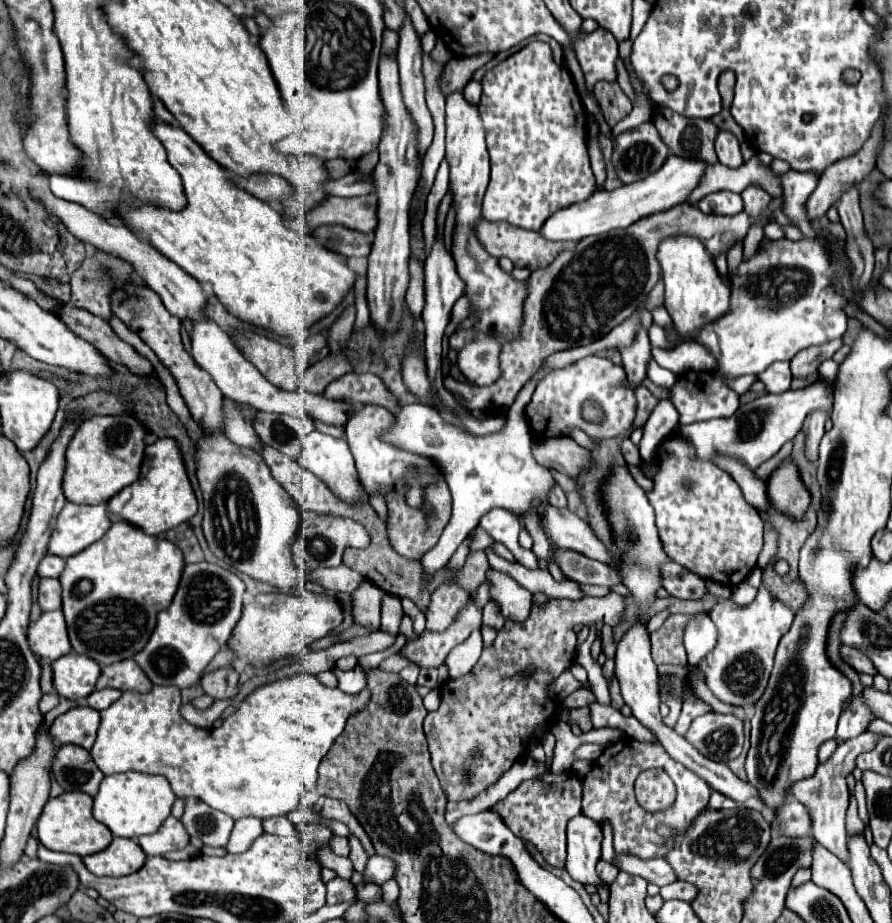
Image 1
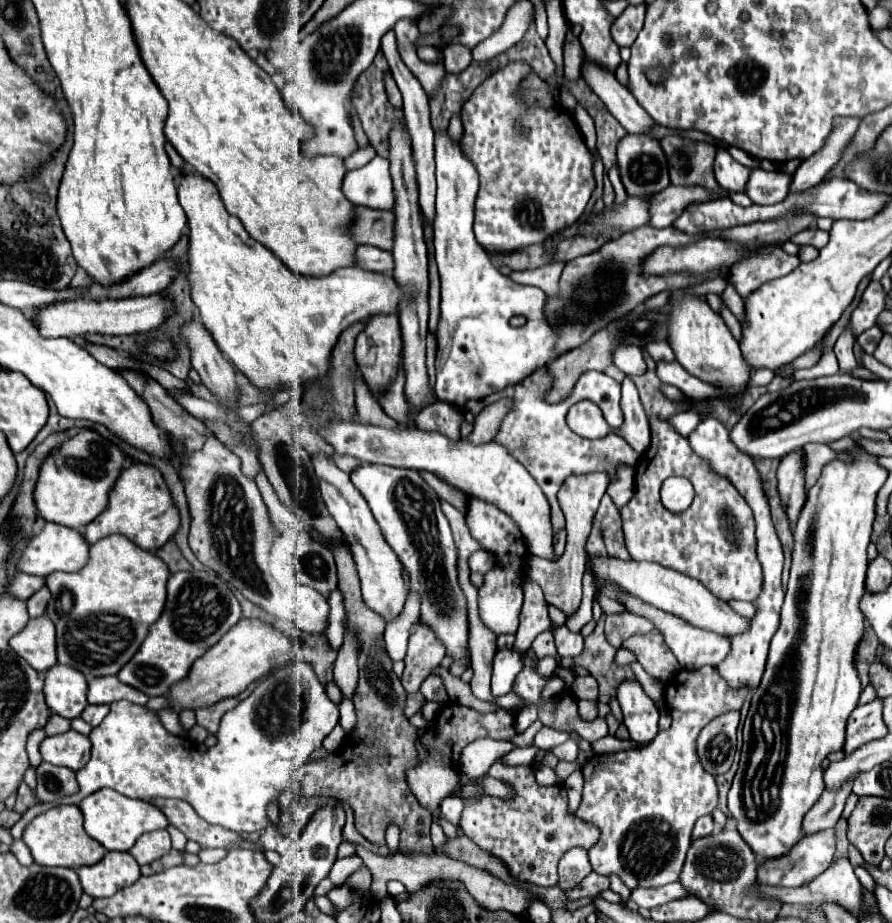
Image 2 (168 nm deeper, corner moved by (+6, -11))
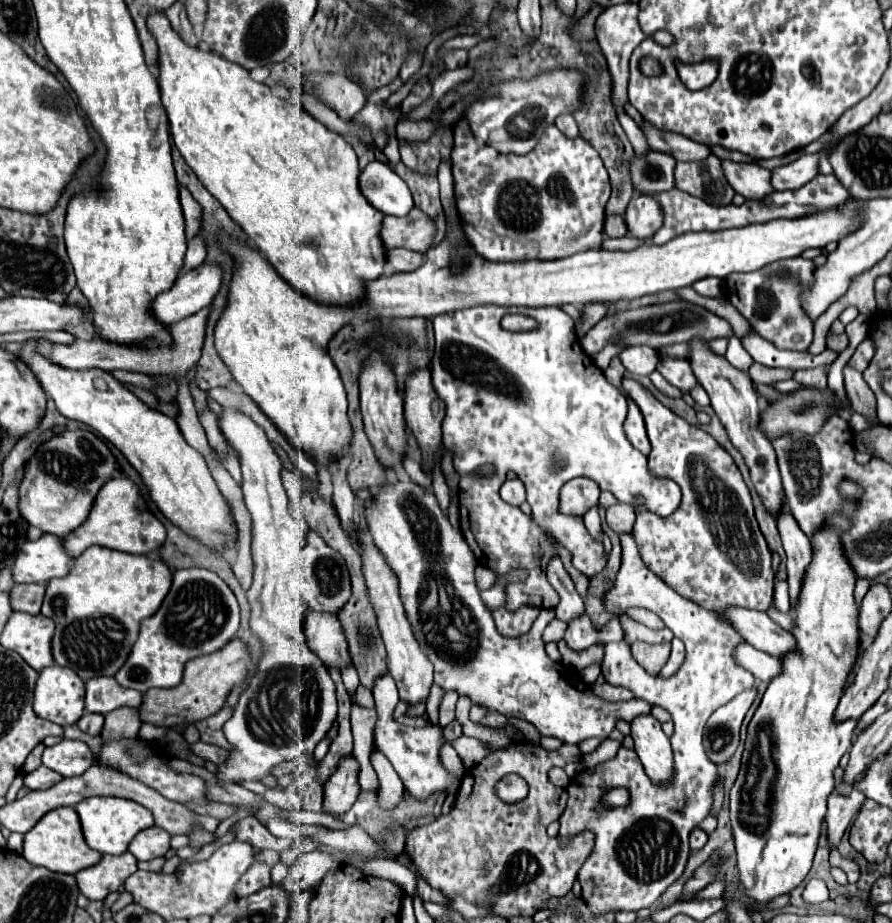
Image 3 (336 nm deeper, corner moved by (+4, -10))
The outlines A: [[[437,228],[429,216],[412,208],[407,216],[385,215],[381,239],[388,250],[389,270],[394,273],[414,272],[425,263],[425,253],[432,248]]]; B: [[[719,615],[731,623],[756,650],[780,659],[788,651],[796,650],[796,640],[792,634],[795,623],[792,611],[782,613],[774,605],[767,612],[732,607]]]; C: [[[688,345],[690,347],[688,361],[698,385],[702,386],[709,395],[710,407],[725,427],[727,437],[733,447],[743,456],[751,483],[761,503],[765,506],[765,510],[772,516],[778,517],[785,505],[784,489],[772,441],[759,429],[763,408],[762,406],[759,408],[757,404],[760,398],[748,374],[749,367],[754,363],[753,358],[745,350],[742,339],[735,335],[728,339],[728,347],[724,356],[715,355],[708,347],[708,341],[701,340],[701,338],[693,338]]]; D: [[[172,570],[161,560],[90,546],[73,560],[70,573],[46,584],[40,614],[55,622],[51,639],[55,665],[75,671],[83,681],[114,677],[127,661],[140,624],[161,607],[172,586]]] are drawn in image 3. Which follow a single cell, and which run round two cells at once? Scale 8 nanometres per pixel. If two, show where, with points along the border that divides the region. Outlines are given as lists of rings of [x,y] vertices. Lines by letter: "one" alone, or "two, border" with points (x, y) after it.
A: two, border (388, 251), (395, 247), (406, 247), (424, 253)
B: two, border (767, 612), (775, 622), (791, 632)
C: two, border (724, 355), (733, 366), (747, 371)
D: one

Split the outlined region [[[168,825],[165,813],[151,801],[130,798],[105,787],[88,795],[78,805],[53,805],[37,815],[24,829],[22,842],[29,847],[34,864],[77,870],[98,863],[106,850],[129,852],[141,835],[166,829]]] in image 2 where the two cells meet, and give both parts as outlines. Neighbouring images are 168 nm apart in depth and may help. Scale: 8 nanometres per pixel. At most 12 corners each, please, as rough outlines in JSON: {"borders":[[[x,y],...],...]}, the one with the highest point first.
{"borders":[[[109,787],[78,806],[86,833],[129,852],[141,835],[170,825],[151,801]],[[53,805],[24,829],[34,864],[73,870],[106,852],[81,808]]]}

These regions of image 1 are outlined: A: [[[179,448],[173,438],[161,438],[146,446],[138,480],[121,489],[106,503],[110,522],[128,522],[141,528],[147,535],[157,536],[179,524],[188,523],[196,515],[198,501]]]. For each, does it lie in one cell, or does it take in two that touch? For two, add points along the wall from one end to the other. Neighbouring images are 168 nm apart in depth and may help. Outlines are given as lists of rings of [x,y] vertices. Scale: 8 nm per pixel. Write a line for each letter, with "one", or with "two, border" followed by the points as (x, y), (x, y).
A: one

